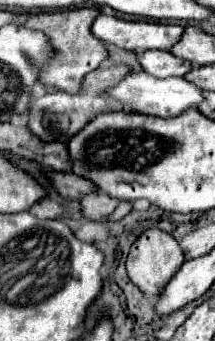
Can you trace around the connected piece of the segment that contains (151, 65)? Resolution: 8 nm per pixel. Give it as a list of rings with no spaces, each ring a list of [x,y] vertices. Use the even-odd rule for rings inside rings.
[[[144,51],[140,53],[140,65],[154,77],[184,77],[194,67],[190,61],[180,59],[170,51]]]

